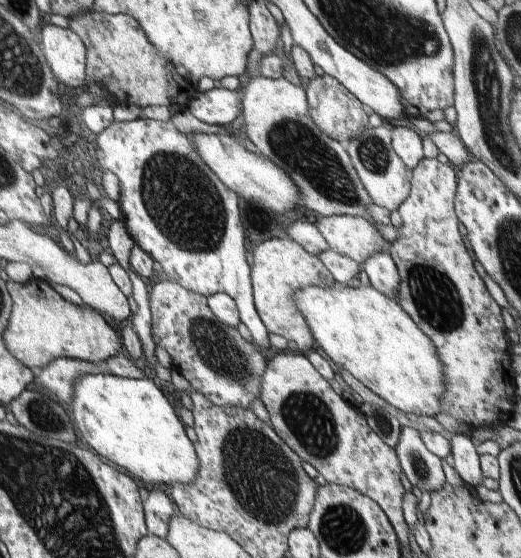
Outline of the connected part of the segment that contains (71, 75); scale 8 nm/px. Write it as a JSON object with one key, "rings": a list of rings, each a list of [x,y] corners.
{"rings":[[[48,24],[41,31],[40,48],[57,83],[74,88],[87,85],[87,49],[79,35]]]}

